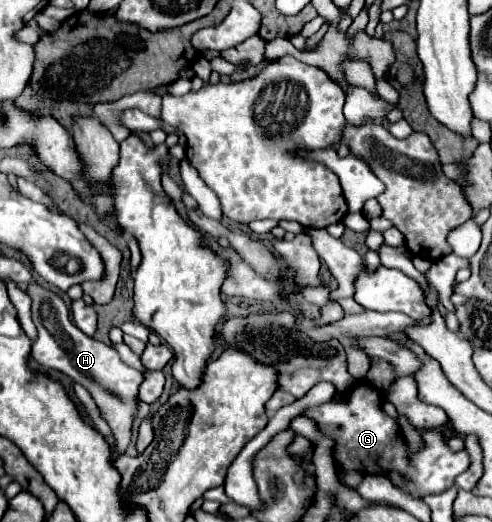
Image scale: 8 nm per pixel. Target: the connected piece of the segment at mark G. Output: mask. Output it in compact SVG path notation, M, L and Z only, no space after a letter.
M356 382L356 386L350 388L350 392L344 394L342 400L326 402L306 412L308 418L316 420L328 434L334 436L334 460L340 474L346 470L360 470L364 474L388 474L390 470L398 470L410 480L406 492L414 498L450 488L454 484L454 478L468 468L468 454L464 450L452 452L444 444L440 432L426 430L422 434L424 448L410 456L406 440L396 432L396 422L380 410L380 404L380 392L372 384Z

